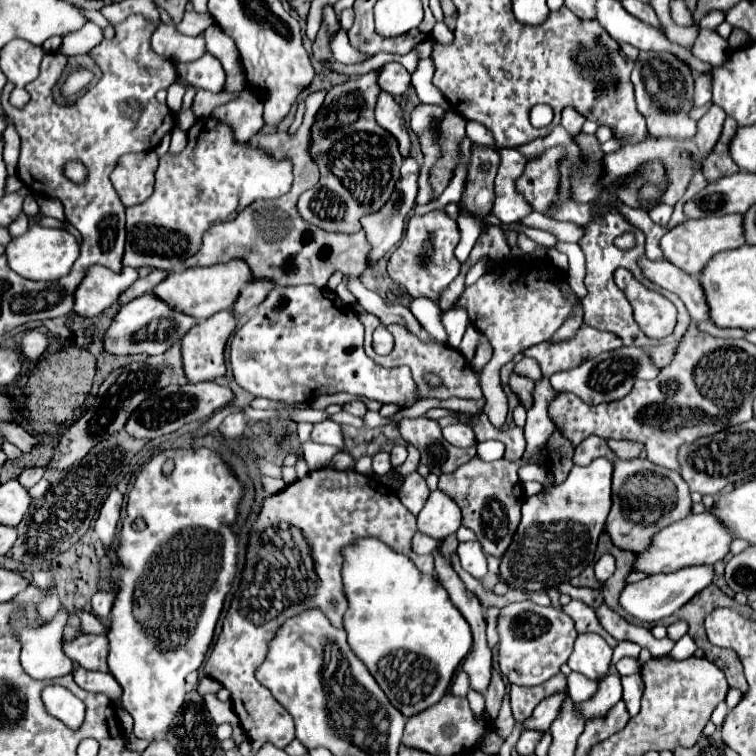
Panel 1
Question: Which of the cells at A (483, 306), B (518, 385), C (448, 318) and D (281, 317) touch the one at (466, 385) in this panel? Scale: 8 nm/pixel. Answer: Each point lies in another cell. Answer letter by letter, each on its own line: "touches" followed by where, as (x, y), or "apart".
A: touches (481, 388)
B: apart
C: touches (452, 346)
D: touches (377, 362)

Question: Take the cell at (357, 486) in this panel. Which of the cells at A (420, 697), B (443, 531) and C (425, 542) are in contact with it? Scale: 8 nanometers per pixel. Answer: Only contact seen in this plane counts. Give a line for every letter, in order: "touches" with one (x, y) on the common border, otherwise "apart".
A: touches (392, 550)
B: touches (415, 524)
C: touches (414, 551)

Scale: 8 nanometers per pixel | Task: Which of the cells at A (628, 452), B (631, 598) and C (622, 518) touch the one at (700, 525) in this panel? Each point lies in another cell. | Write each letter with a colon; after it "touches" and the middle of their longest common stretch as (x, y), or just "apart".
A: apart
B: touches (681, 568)
C: touches (660, 530)

